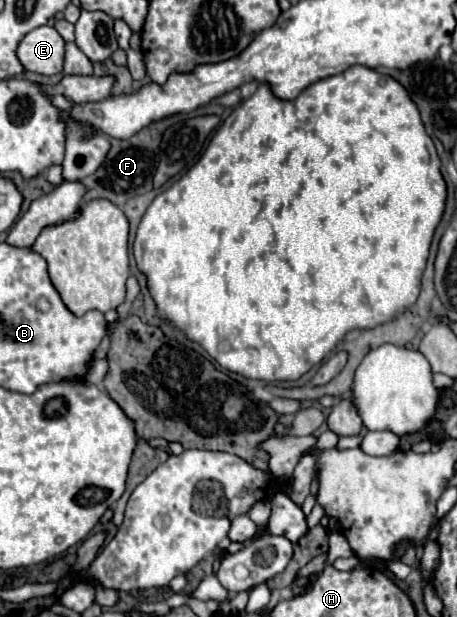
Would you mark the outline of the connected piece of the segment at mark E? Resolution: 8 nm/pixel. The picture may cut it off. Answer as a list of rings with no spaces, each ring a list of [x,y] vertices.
[[[38,26],[26,34],[18,46],[24,68],[42,76],[62,74],[66,42],[52,26]]]

